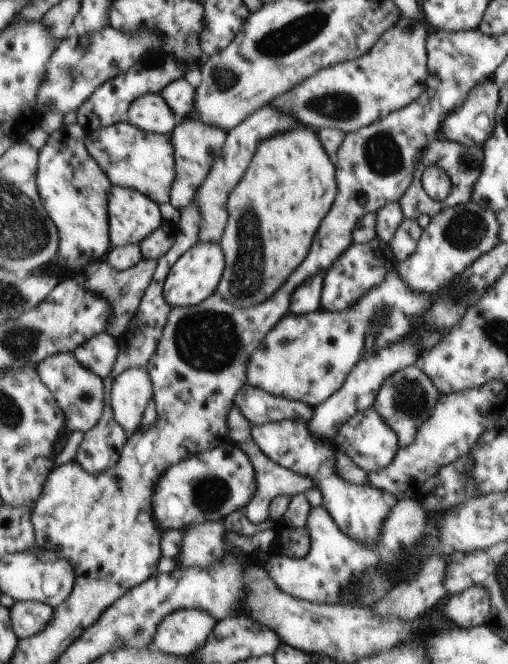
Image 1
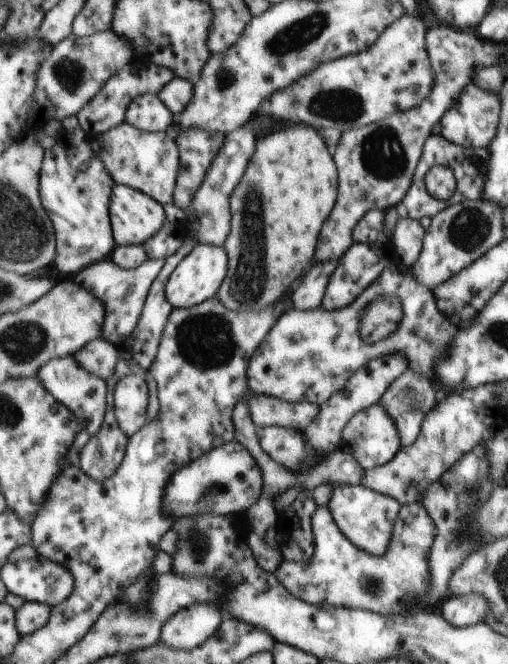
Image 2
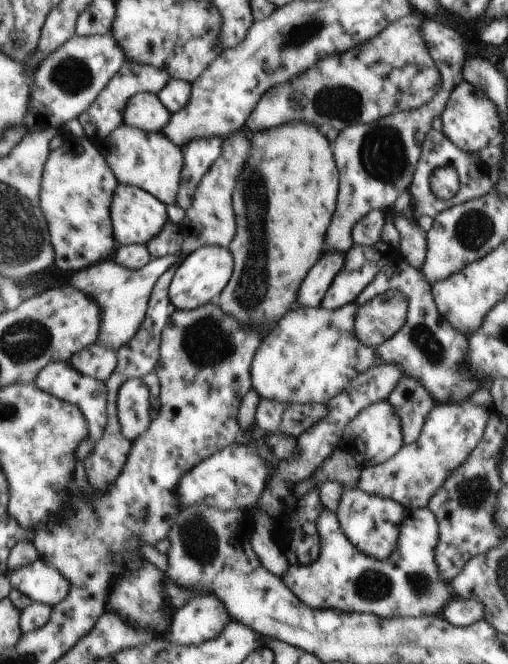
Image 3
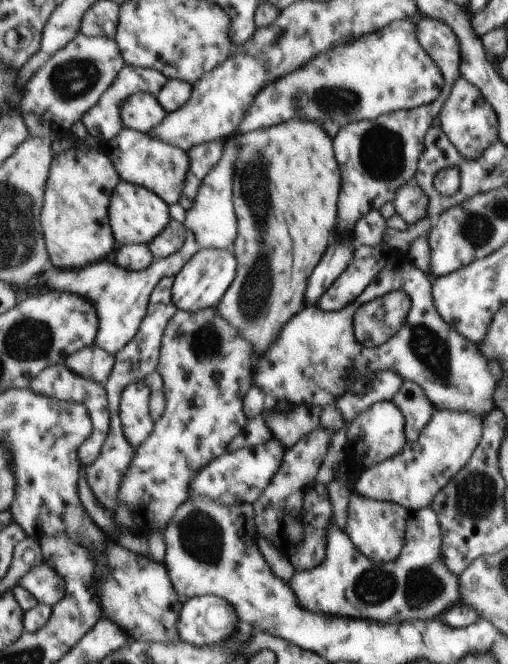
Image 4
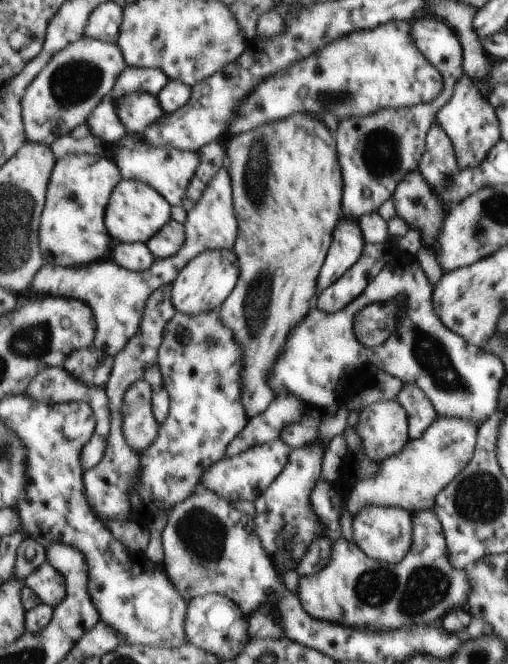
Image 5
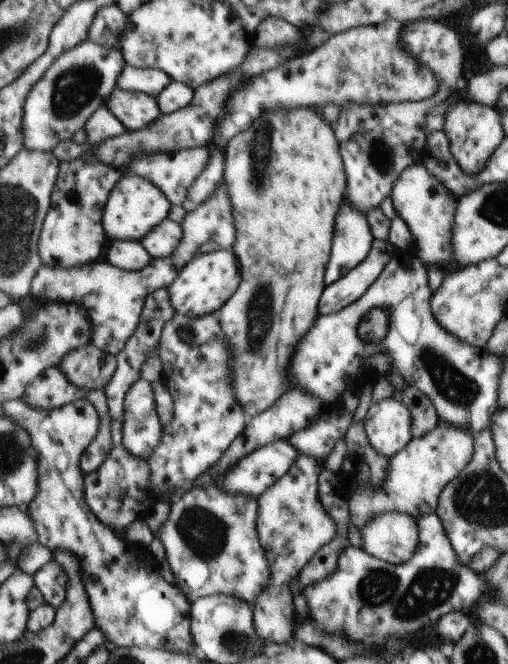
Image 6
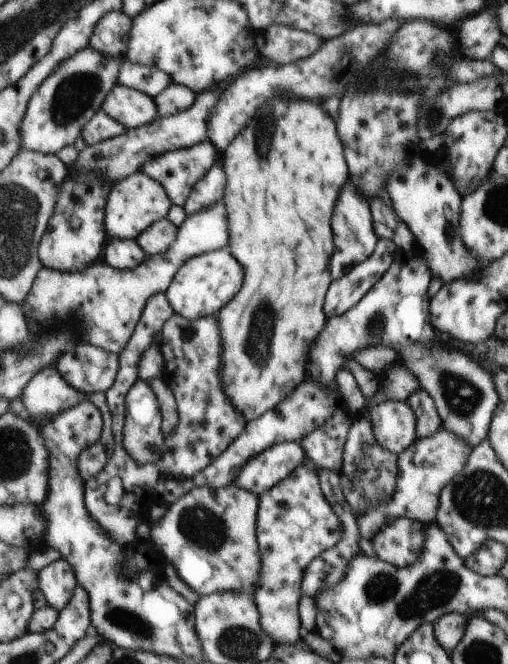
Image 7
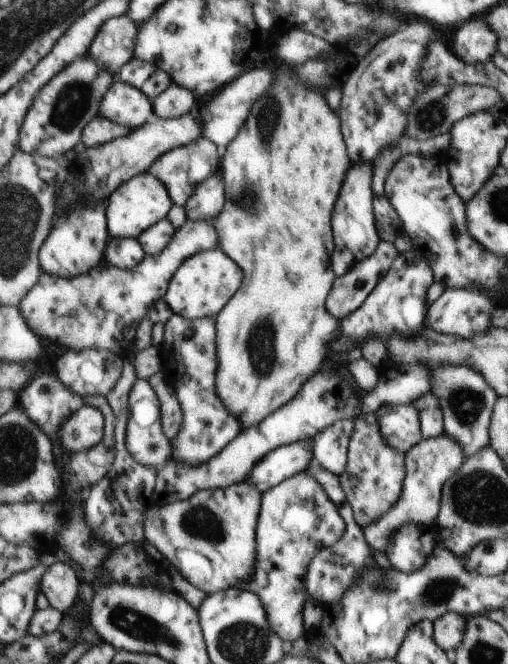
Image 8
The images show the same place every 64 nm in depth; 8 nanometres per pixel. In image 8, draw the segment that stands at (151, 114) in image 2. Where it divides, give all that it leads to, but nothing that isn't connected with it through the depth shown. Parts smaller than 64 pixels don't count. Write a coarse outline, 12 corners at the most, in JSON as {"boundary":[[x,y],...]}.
{"boundary":[[115,80],[100,115],[131,130],[145,126],[154,103]]}

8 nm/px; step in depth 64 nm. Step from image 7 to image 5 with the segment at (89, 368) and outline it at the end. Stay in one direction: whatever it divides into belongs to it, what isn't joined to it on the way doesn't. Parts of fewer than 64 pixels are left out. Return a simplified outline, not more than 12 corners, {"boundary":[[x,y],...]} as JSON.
{"boundary":[[77,349],[63,367],[90,387],[105,388],[114,355]]}

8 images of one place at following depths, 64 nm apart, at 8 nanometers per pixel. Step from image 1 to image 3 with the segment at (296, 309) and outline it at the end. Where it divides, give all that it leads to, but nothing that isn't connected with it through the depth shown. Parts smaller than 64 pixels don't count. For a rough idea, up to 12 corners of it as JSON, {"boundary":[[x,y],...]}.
{"boundary":[[333,249],[315,265],[298,306],[322,306],[343,270],[344,252]]}

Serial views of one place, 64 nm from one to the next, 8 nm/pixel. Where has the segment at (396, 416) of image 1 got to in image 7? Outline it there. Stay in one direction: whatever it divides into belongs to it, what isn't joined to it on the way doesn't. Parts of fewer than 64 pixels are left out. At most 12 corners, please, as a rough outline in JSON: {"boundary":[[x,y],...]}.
{"boundary":[[417,389],[405,403],[412,408],[418,439],[441,428],[441,416],[427,391]]}

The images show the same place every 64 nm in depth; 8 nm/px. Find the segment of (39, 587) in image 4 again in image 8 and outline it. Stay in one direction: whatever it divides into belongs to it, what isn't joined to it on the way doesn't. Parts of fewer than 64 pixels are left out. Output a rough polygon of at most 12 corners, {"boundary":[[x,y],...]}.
{"boundary":[[69,562],[42,578],[49,606],[64,614],[77,602],[79,572]]}

